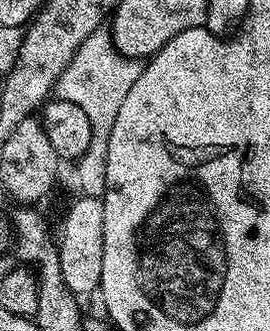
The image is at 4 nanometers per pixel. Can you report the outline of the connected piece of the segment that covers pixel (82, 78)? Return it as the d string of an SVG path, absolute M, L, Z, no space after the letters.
M100 28L92 35L88 35L88 39L84 39L84 43L80 43L76 55L72 55L68 67L64 67L64 71L58 79L57 96L68 103L76 103L76 107L82 108L84 115L88 115L88 123L92 125L92 143L88 143L88 151L84 151L84 155L80 155L73 166L73 169L75 168L74 173L78 176L77 192L83 197L97 197L100 199L106 194L108 139L112 135L112 123L116 123L116 114L120 112L120 107L124 104L128 91L132 91L132 83L136 83L136 79L140 79L143 68L144 65L141 60L120 55L120 51L116 51L109 32L105 28Z

